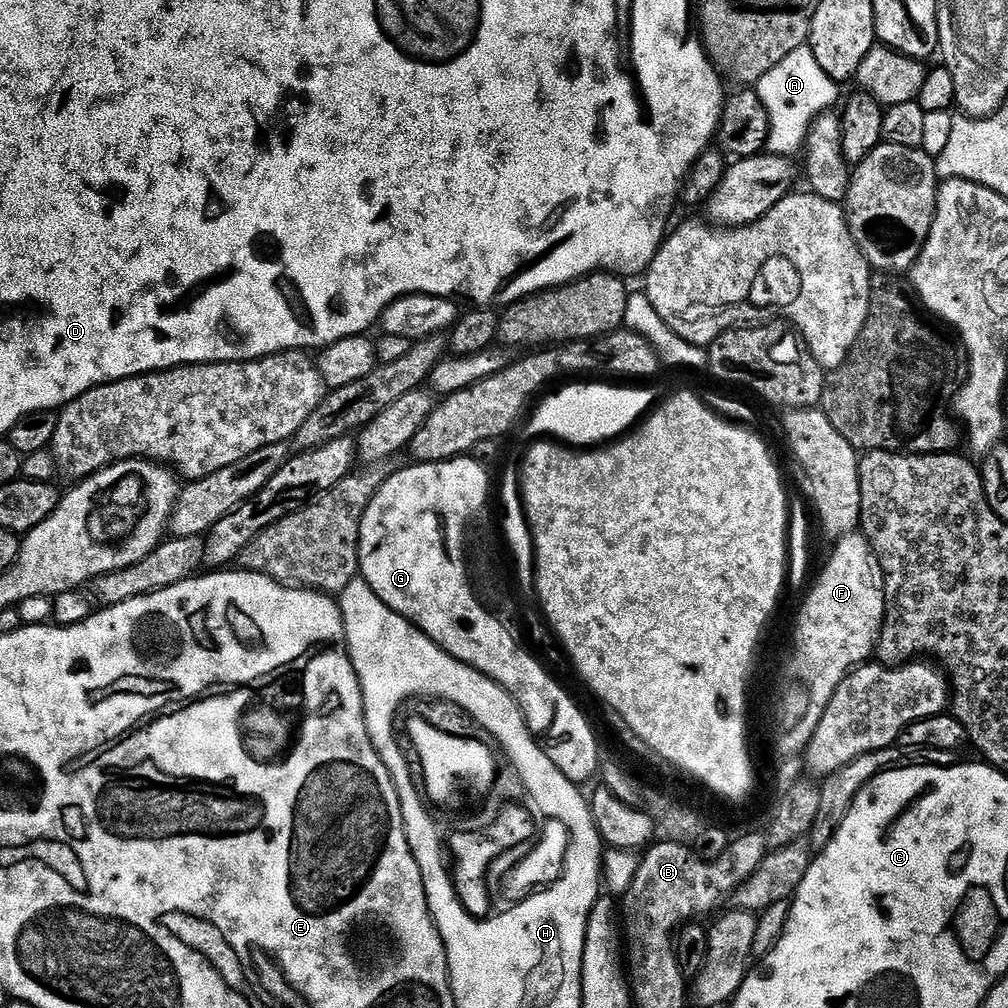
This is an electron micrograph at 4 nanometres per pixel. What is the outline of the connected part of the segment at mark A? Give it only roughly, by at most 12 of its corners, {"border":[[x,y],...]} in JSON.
{"border":[[811,47],[786,54],[754,88],[772,126],[767,151],[795,157],[837,80]]}

